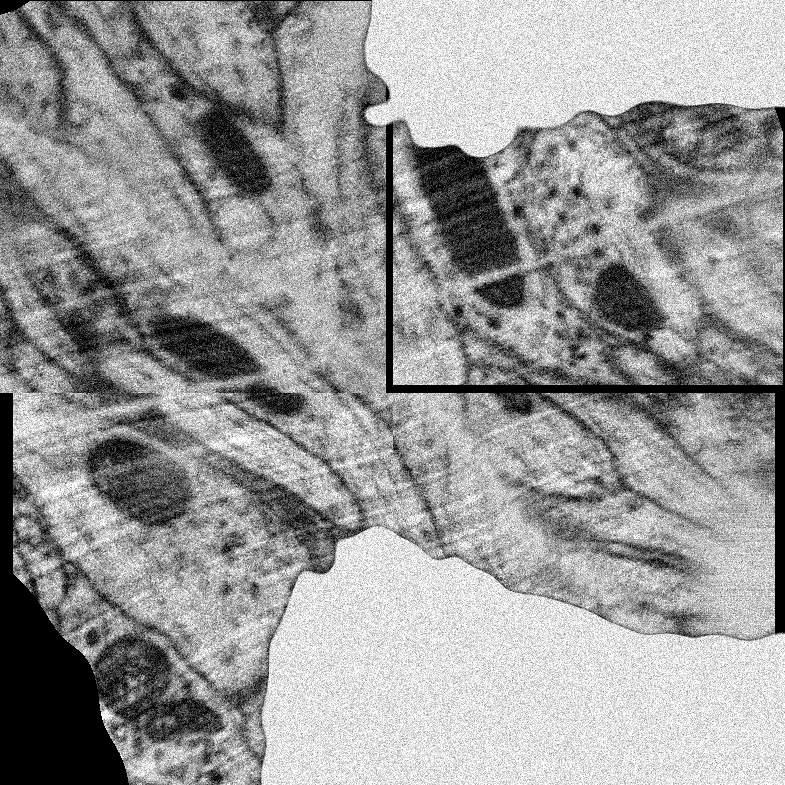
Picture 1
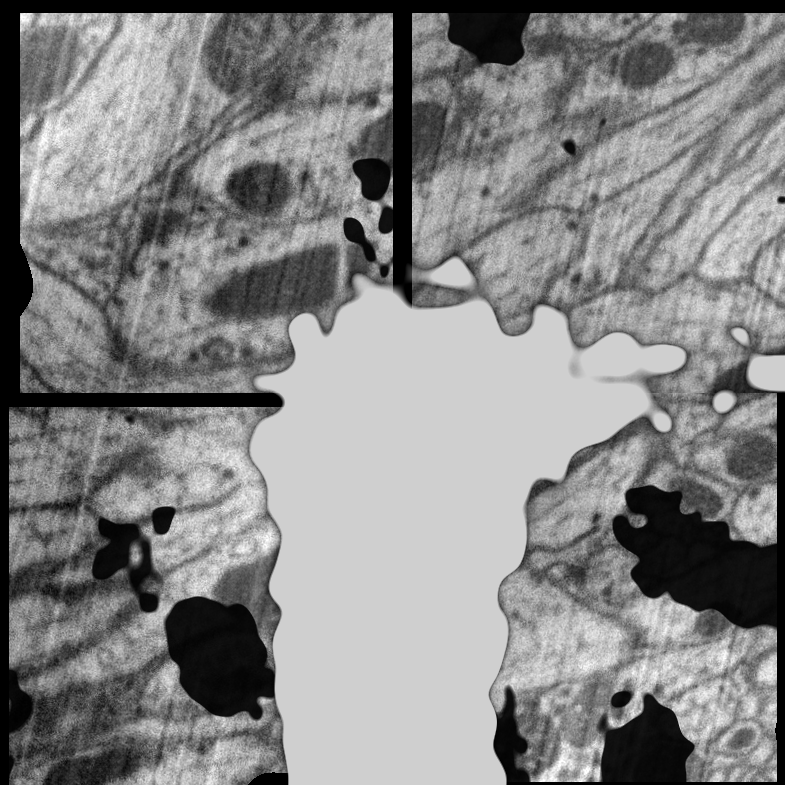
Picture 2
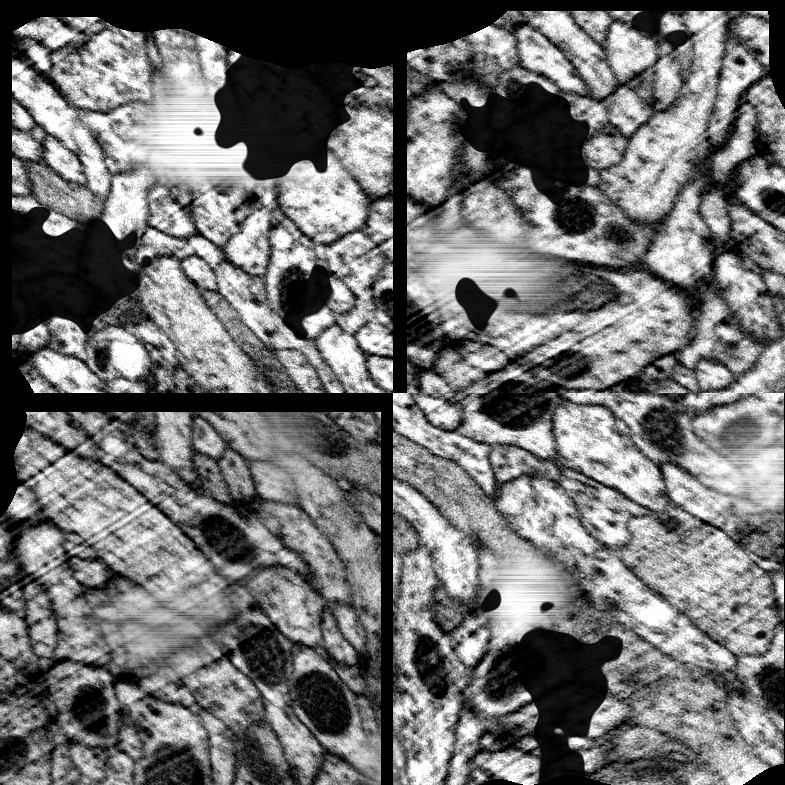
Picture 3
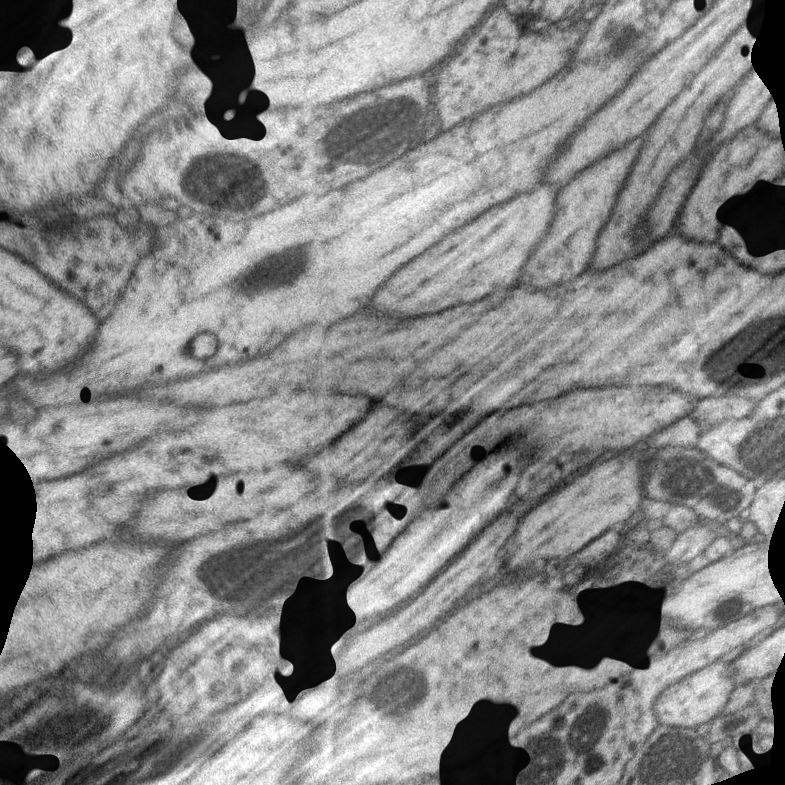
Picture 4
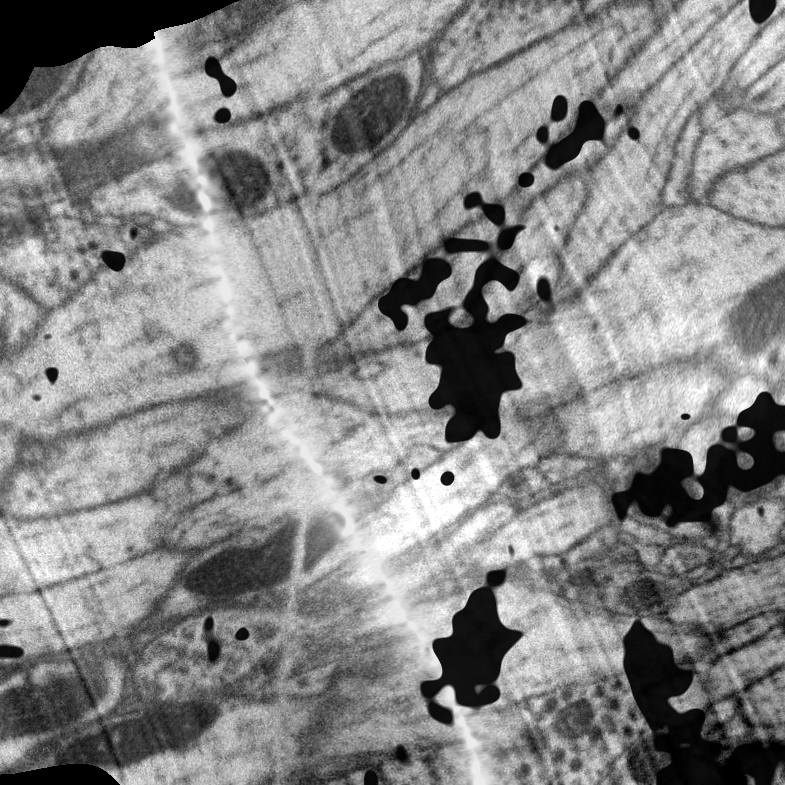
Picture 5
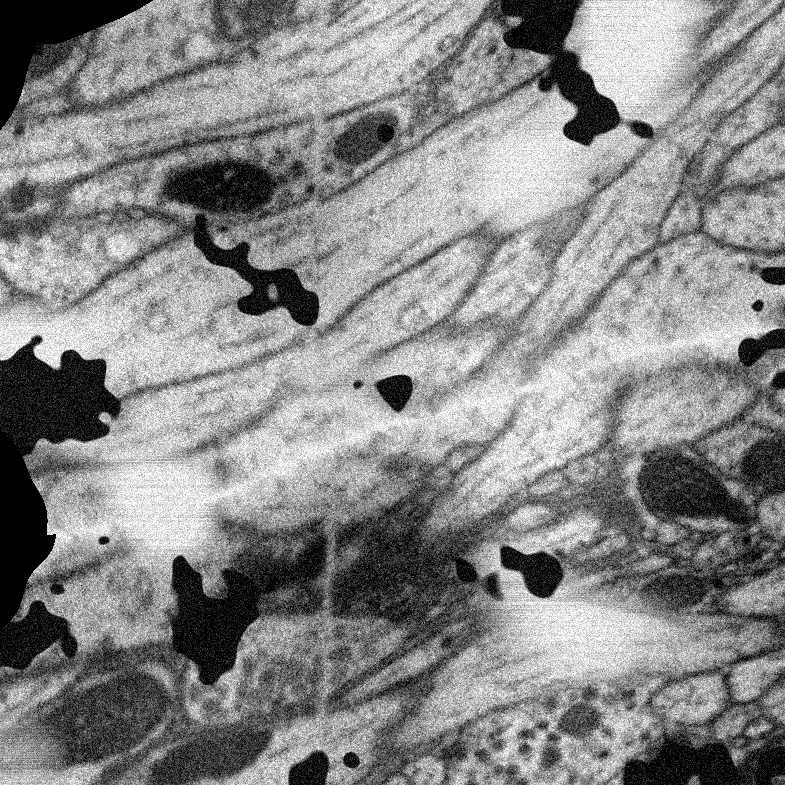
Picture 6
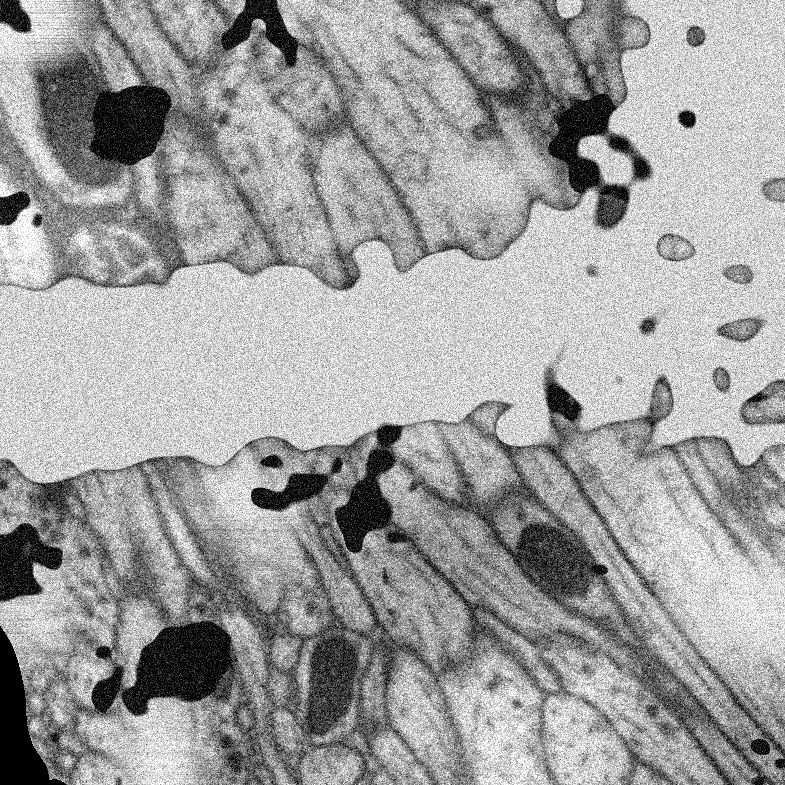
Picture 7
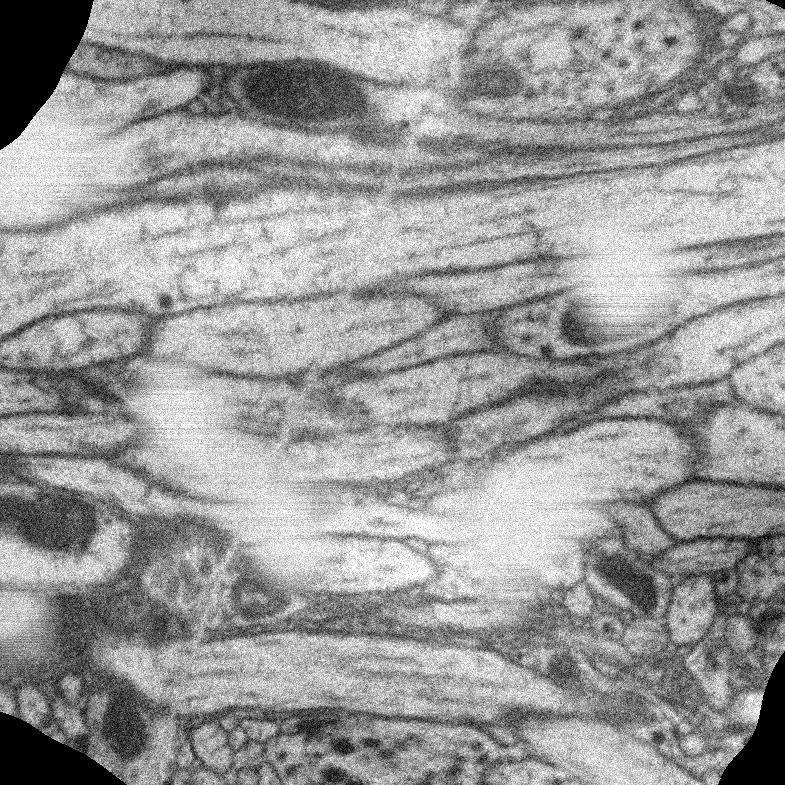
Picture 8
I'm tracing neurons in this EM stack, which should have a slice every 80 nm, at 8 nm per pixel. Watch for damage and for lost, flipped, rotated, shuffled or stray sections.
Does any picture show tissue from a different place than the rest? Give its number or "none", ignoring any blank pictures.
3

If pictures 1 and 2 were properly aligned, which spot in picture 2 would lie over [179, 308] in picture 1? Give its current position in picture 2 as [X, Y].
[243, 586]

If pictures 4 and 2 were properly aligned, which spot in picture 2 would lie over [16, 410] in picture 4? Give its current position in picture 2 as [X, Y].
[34, 415]

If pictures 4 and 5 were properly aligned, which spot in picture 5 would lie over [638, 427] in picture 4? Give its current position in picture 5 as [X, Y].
[625, 436]

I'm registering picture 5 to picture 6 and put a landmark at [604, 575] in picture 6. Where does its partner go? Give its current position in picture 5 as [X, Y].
[579, 576]

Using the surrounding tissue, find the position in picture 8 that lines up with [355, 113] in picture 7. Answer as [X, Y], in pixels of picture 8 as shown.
[119, 307]

